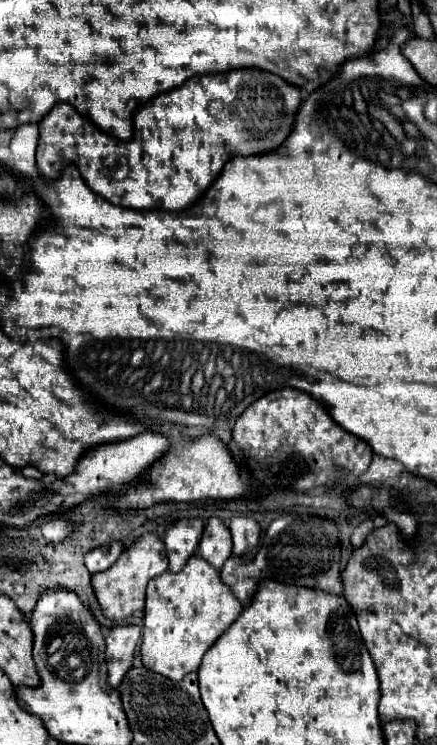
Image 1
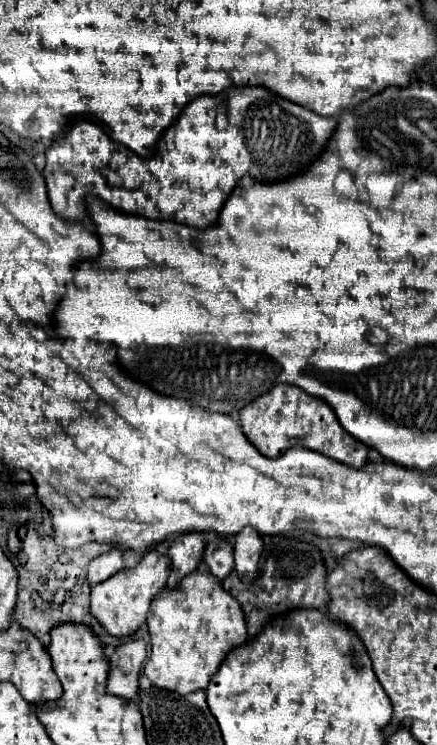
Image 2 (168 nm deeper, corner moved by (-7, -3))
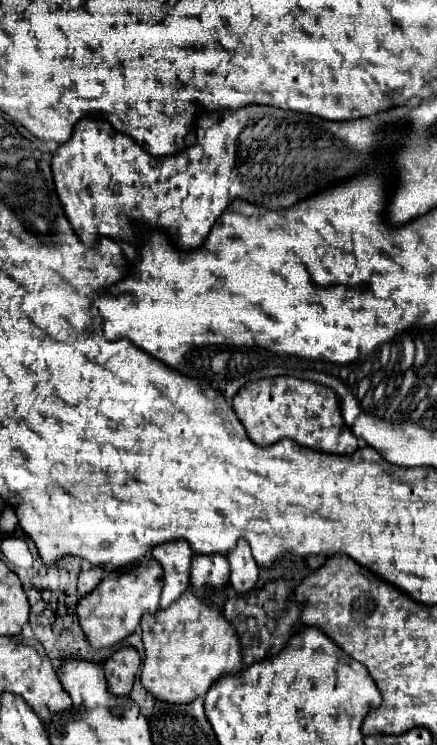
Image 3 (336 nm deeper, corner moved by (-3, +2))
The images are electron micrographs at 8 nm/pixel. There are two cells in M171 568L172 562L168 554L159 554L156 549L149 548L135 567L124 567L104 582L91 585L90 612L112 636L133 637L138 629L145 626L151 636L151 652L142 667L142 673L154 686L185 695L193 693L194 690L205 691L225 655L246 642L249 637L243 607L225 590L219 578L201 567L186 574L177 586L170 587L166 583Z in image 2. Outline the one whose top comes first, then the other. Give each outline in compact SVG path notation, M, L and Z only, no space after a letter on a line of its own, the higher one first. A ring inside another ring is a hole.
M149 548L135 567L124 567L104 582L91 585L91 614L112 636L135 636L136 631L145 626L153 597L168 583L171 568L168 554L159 554L156 549Z
M203 567L186 574L175 587L165 585L153 597L145 628L151 636L151 652L142 667L142 673L154 686L181 695L193 693L194 690L205 691L225 655L249 638L243 607L229 591L225 590L222 581Z

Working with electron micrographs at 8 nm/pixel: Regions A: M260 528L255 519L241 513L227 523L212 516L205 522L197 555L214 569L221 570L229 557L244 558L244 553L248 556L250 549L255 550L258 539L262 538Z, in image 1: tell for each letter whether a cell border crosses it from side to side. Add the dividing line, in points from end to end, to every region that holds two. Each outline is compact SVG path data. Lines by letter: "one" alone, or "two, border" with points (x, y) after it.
A: two, border (227, 522), (231, 535), (232, 555)

